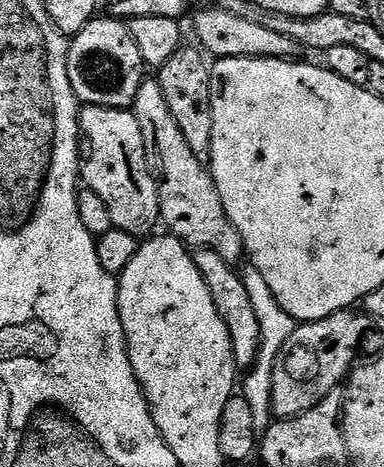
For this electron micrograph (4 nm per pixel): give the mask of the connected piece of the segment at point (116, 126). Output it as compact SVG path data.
M83 107L78 117L78 131L84 153L80 167L81 183L92 189L104 201L104 206L108 206L115 228L139 238L149 237L157 229L154 227L160 224L160 202L158 187L146 165L140 122L136 122L133 111Z

